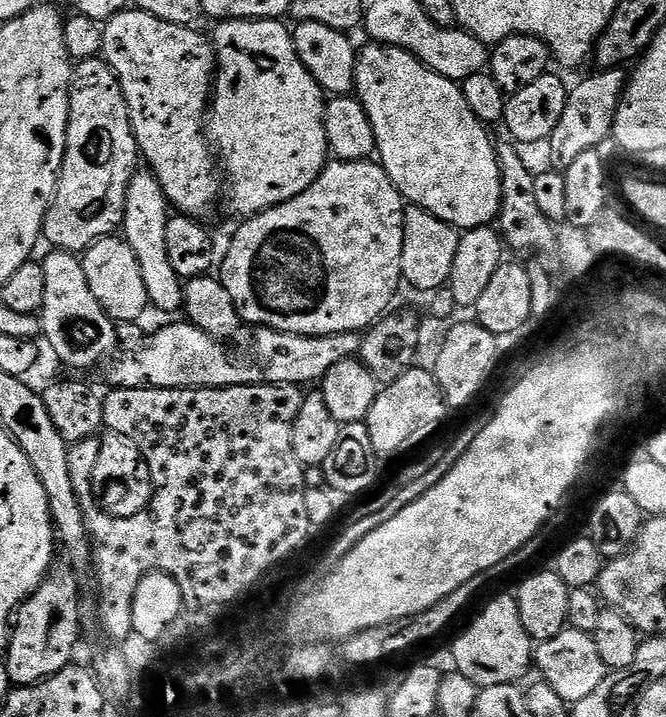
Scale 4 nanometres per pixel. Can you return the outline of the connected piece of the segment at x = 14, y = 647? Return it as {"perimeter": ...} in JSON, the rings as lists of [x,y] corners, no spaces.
{"perimeter":[[[66,562],[55,563],[38,591],[17,609],[4,665],[15,687],[39,684],[69,667],[80,638],[79,575]]]}

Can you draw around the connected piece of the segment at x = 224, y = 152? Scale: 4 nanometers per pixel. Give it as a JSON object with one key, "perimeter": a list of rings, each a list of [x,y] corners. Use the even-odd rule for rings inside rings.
{"perimeter":[[[279,19],[275,20],[222,20],[215,25],[216,33],[211,33],[212,46],[216,50],[216,79],[214,91],[210,101],[210,107],[206,113],[206,131],[209,141],[218,153],[219,163],[222,165],[223,175],[226,177],[226,184],[232,187],[232,193],[228,200],[232,203],[234,211],[240,218],[251,218],[302,194],[317,180],[320,172],[330,159],[328,150],[328,139],[326,138],[326,126],[324,125],[324,105],[326,93],[320,87],[315,78],[306,70],[306,66],[298,58],[296,47],[292,41],[292,34],[289,25],[284,25]]]}

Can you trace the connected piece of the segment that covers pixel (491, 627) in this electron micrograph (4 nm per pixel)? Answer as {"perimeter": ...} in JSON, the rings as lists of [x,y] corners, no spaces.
{"perimeter":[[[508,594],[490,601],[481,610],[480,617],[457,638],[452,656],[456,659],[455,671],[466,674],[466,678],[480,688],[523,681],[528,668],[530,672],[534,664],[534,642],[526,634],[522,618],[518,618],[515,595]]]}

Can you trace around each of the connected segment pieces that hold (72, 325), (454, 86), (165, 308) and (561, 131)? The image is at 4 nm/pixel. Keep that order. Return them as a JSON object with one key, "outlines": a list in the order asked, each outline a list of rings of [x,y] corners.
{"outlines":[[[[59,250],[49,253],[42,260],[46,274],[46,298],[38,313],[43,339],[48,339],[53,354],[68,368],[92,368],[100,363],[103,365],[117,351],[117,325],[104,313],[98,298],[90,294],[81,257],[75,252]]],[[[368,42],[365,45],[365,48],[361,47],[359,49],[356,58],[356,87],[354,92],[374,126],[378,162],[386,170],[386,174],[394,182],[394,186],[400,191],[400,195],[404,197],[409,205],[425,208],[430,214],[434,214],[442,222],[451,224],[457,230],[489,227],[500,214],[500,203],[502,202],[500,163],[496,158],[497,147],[494,143],[492,144],[491,138],[488,137],[489,129],[476,117],[474,110],[470,110],[470,106],[466,106],[463,87],[457,81],[447,80],[442,74],[430,70],[421,60],[416,59],[406,50],[375,42]]],[[[140,170],[133,176],[126,190],[126,210],[122,225],[123,239],[127,240],[138,266],[142,266],[142,282],[146,282],[148,303],[160,312],[179,313],[184,306],[185,281],[170,263],[170,253],[166,251],[166,226],[170,215],[170,205],[158,178],[151,171]]],[[[623,67],[593,71],[593,76],[585,78],[581,84],[572,84],[568,93],[566,108],[550,140],[552,168],[563,170],[583,152],[591,152],[612,131],[612,120],[616,117],[616,107],[624,92],[626,72]]]]}

